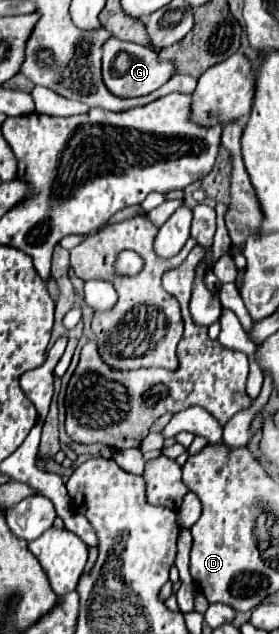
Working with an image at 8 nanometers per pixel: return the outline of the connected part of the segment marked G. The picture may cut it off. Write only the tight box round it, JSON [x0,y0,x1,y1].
[102,39,176,97]

